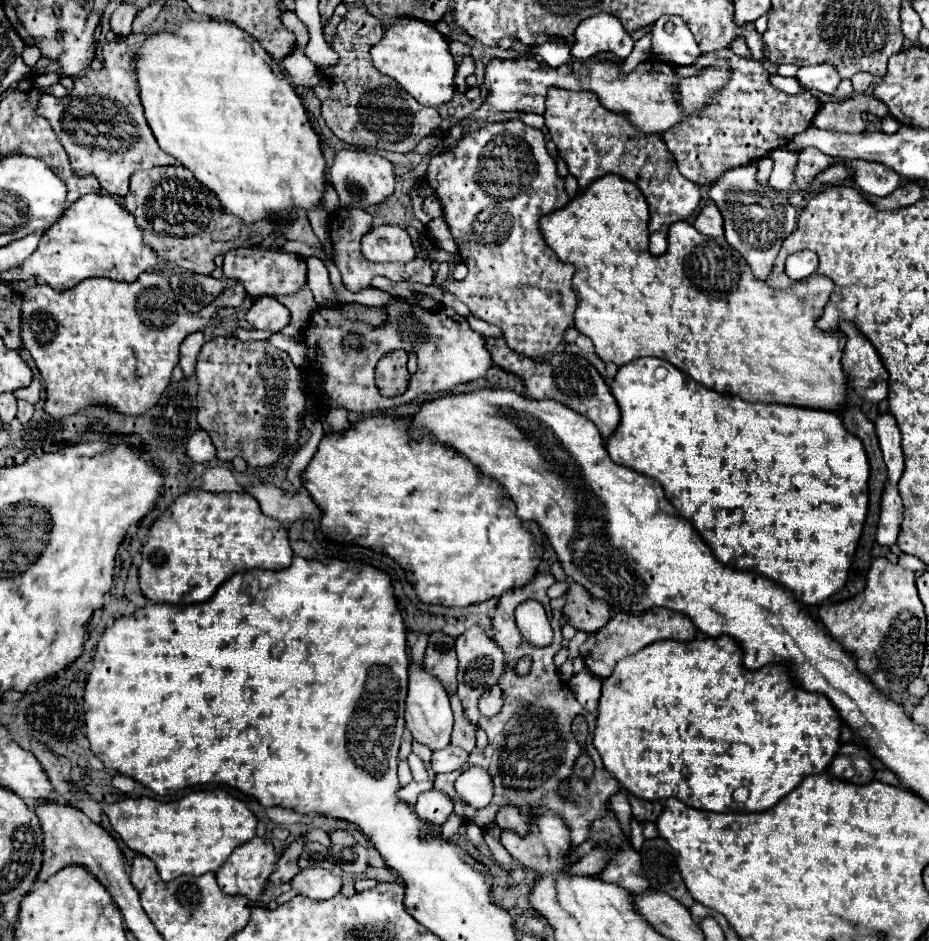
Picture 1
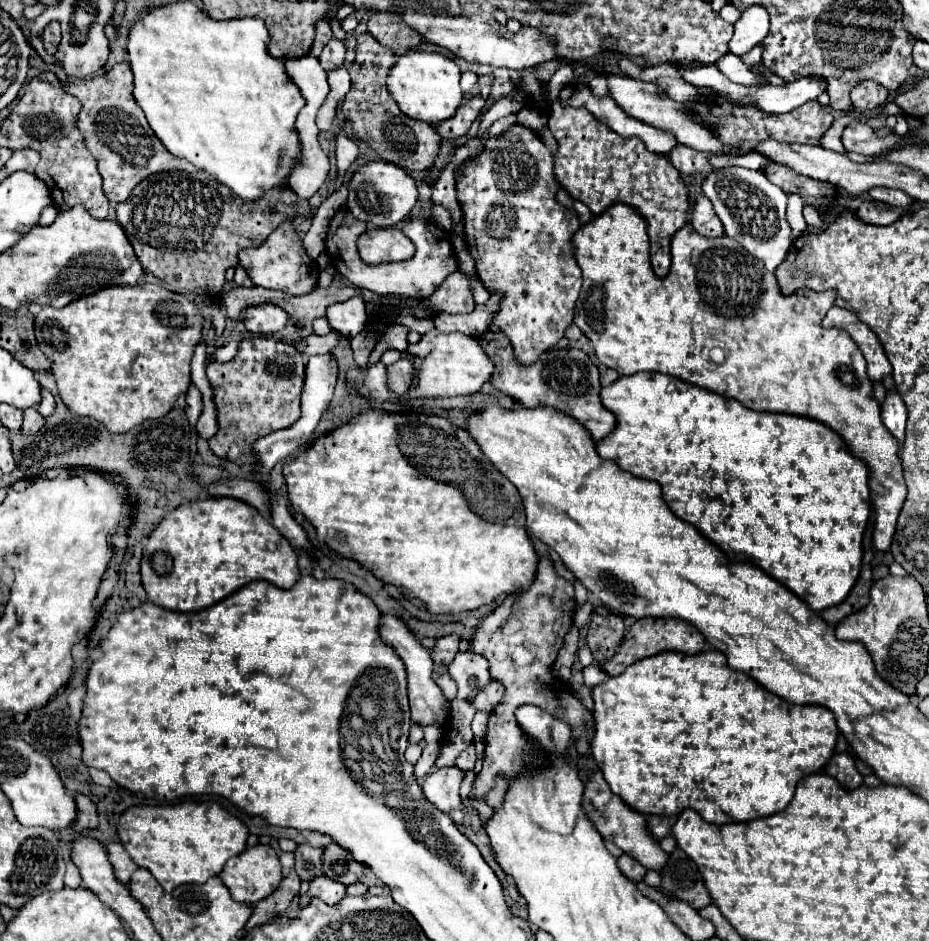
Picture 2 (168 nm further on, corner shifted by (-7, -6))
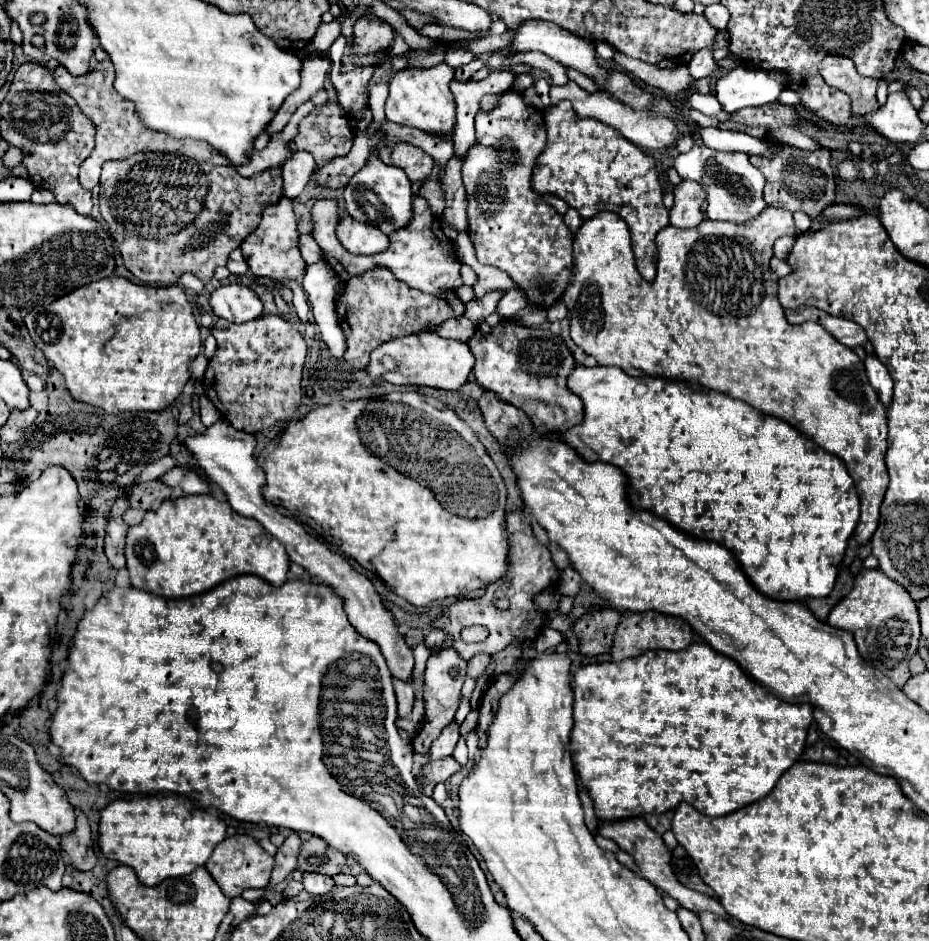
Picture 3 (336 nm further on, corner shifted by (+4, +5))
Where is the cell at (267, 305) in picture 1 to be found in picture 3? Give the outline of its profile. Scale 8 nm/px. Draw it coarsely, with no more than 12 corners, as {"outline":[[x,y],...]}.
{"outline":[[238,284],[220,286],[210,298],[216,316],[256,320],[264,304]]}

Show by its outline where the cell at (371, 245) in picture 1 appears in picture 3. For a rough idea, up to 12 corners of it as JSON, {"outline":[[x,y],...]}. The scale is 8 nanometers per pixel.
{"outline":[[342,218],[340,244],[352,254],[378,254],[388,236],[372,224]]}

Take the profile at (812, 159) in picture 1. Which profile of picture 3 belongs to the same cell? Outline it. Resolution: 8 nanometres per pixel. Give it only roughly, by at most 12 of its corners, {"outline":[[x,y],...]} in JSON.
{"outline":[[828,150],[750,156],[764,200],[818,218],[836,202]]}

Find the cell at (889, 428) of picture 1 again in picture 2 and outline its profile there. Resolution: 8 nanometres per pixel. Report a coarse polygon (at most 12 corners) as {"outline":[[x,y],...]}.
{"outline":[[887,391],[881,419],[903,445],[907,407],[897,391]]}

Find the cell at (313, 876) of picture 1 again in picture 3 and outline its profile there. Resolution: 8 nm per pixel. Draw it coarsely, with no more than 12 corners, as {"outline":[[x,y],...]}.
{"outline":[[306,872],[302,876],[304,890],[320,896],[332,890],[330,876]]}

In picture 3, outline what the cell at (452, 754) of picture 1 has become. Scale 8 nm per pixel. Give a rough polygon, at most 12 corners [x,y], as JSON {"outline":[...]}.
{"outline":[[454,648],[438,650],[426,664],[426,720],[414,750],[452,724],[468,662]]}

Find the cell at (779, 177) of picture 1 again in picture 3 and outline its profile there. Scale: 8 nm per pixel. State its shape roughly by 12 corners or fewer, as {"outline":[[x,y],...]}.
{"outline":[[614,212],[562,302],[602,366],[790,422],[854,478],[866,544],[886,410],[852,348],[778,302],[792,212],[660,230]]}

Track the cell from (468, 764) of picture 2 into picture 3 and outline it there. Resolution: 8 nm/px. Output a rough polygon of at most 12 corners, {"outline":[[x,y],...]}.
{"outline":[[454,756],[426,766],[422,792],[430,796],[438,782],[446,782],[462,770]]}

